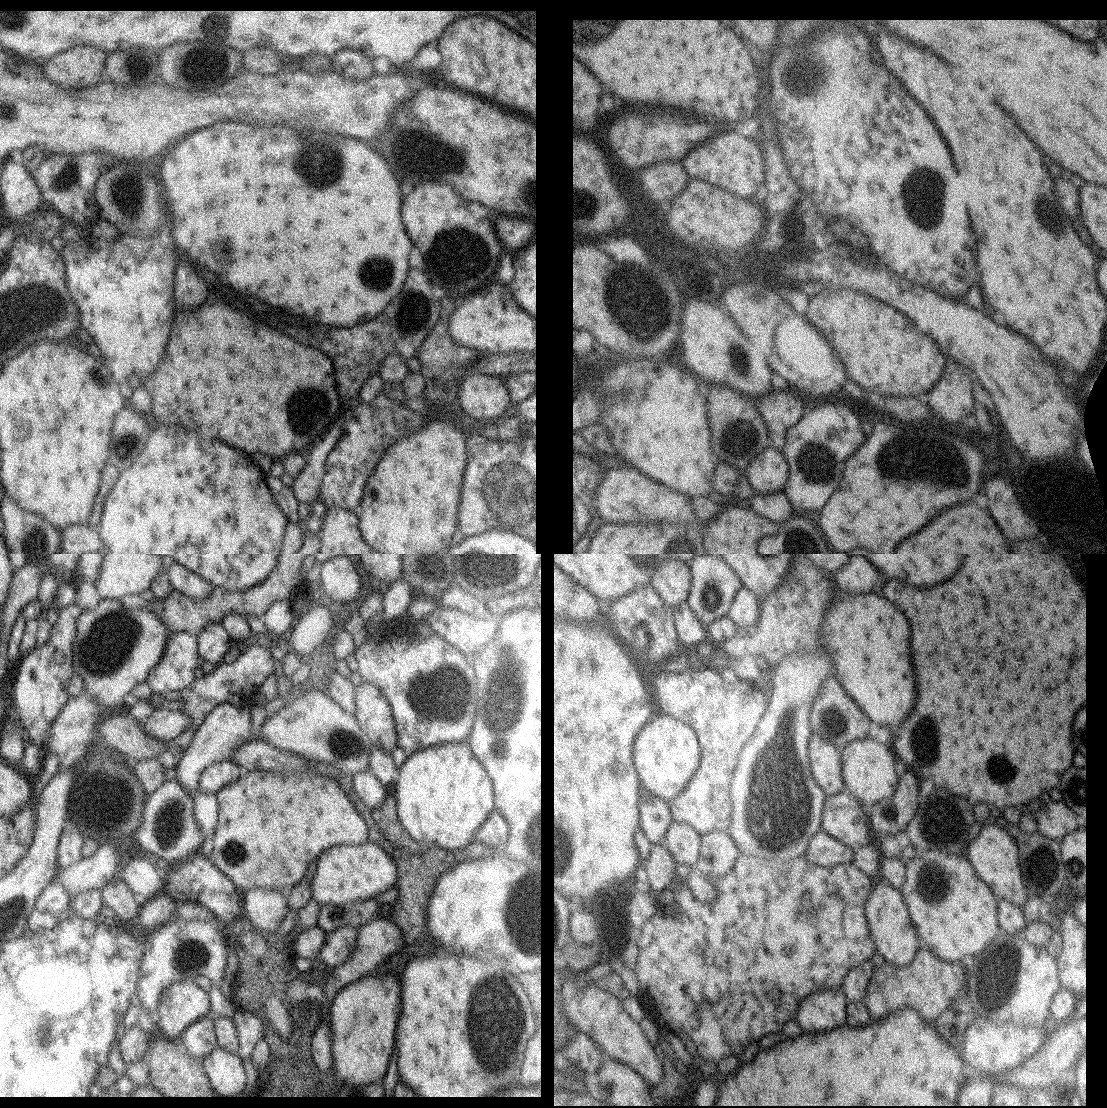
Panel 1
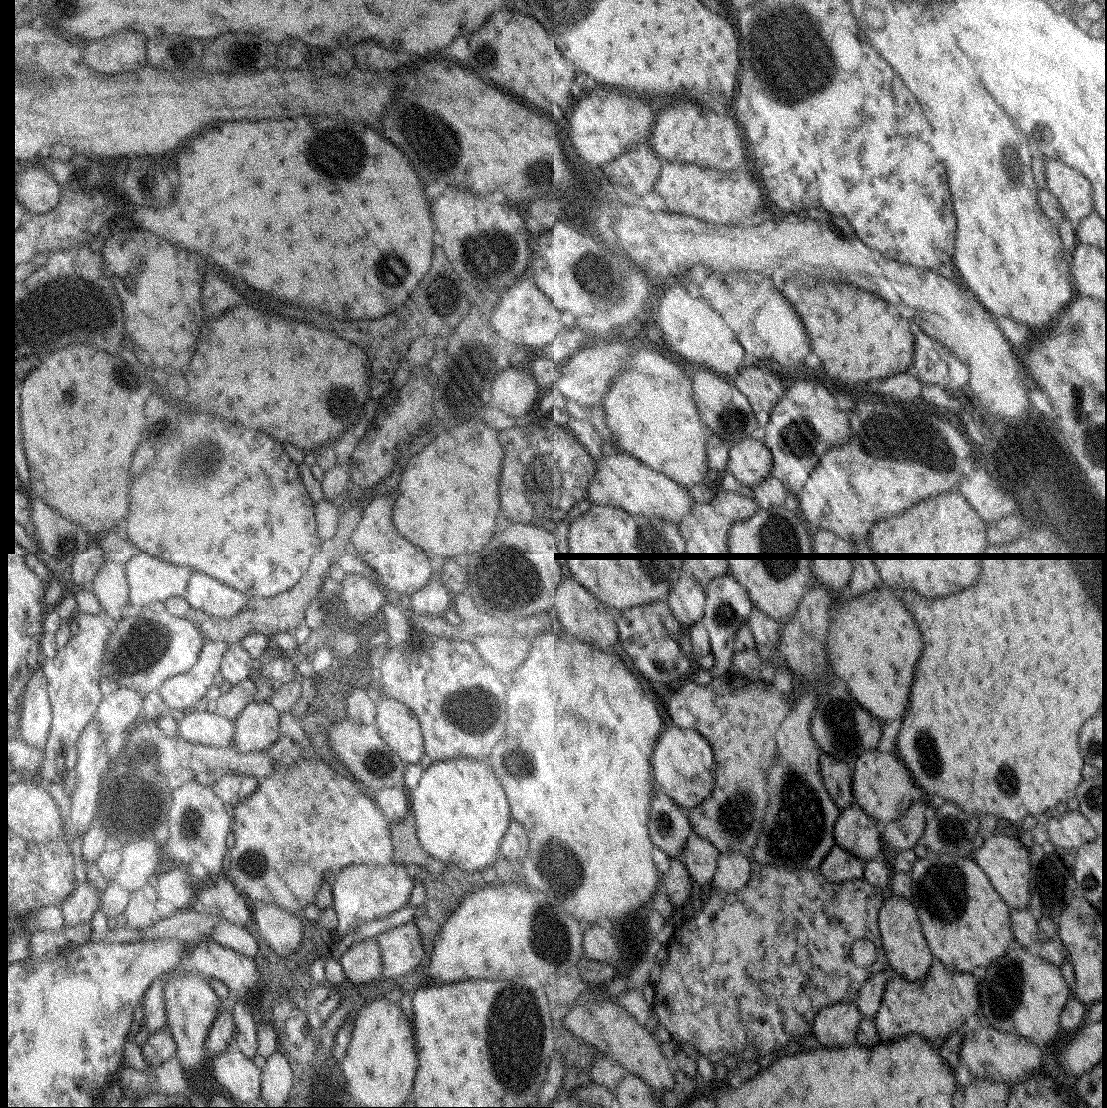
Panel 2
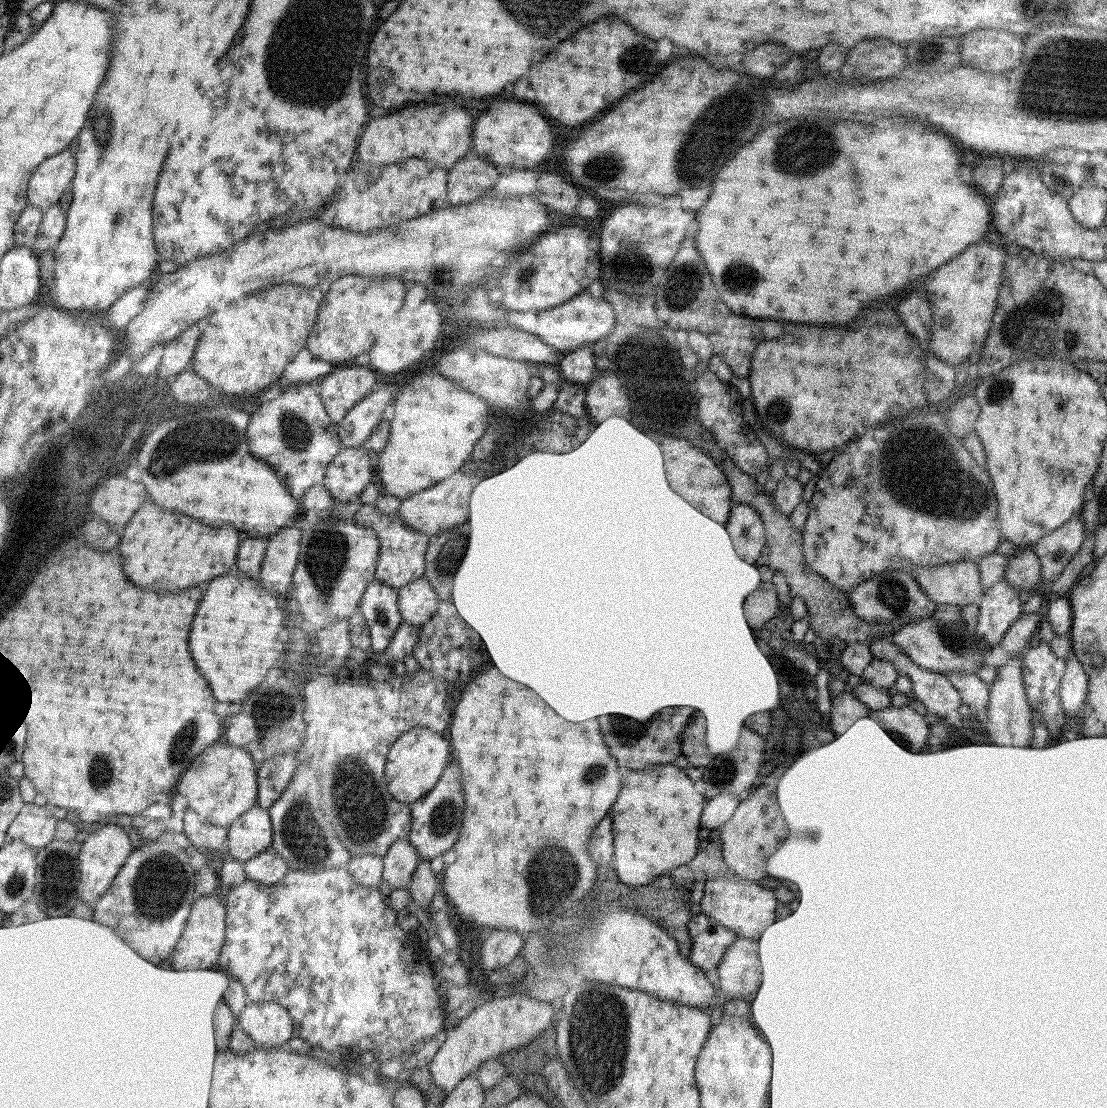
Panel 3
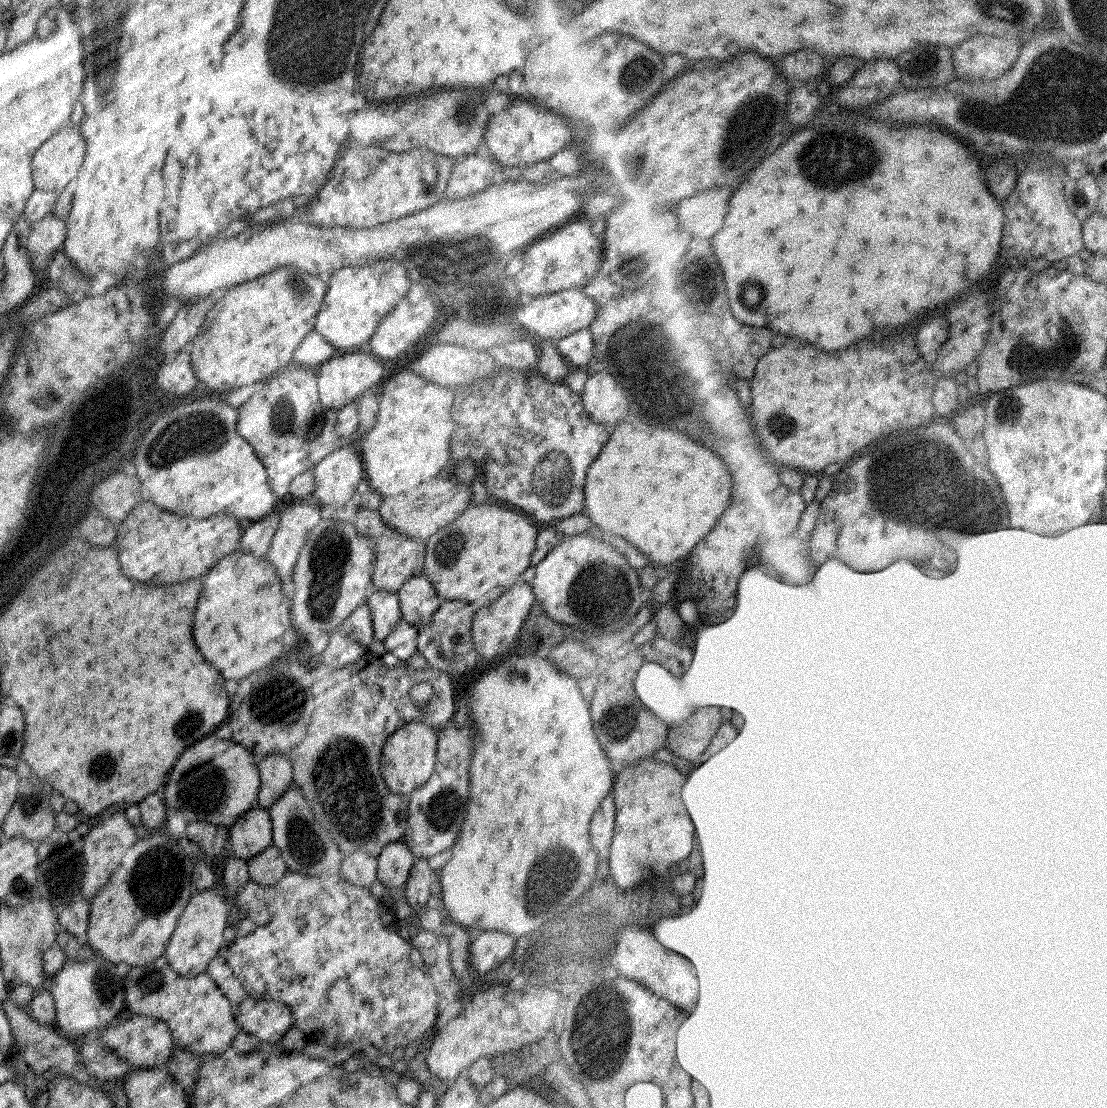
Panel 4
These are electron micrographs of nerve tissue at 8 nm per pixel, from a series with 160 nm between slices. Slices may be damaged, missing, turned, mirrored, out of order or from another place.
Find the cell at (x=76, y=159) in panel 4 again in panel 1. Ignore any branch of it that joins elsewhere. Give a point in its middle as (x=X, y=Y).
(x=1106, y=215)

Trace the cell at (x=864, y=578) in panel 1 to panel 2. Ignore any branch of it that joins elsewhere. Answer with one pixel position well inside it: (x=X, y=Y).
(x=866, y=578)

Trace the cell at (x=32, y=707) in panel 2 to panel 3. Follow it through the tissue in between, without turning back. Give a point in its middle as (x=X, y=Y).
(x=1073, y=691)

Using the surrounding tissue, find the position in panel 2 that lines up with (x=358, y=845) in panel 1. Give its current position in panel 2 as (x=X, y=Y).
(x=378, y=854)

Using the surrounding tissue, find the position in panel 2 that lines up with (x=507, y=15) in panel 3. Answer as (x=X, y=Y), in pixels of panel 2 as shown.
(x=596, y=13)

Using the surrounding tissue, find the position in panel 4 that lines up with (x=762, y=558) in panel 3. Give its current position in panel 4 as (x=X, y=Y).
(x=760, y=546)

